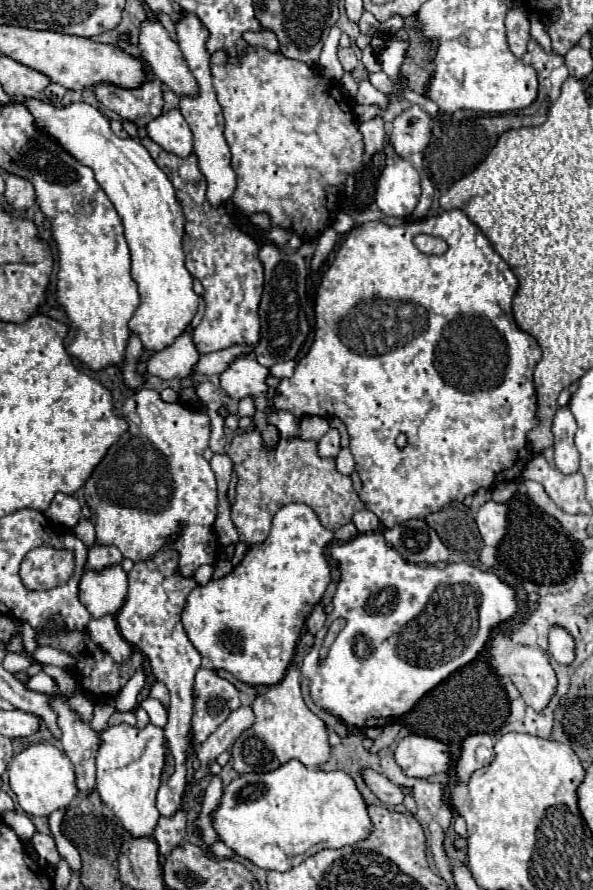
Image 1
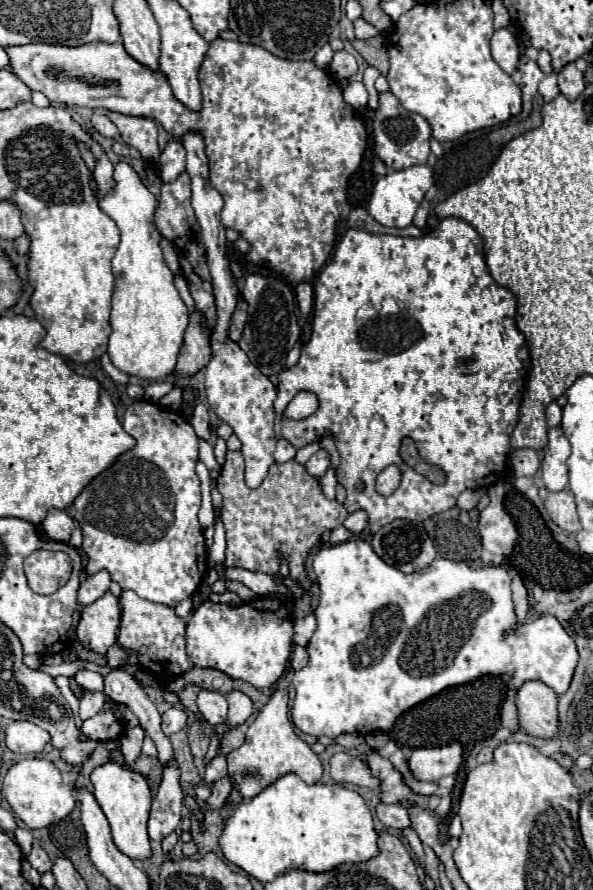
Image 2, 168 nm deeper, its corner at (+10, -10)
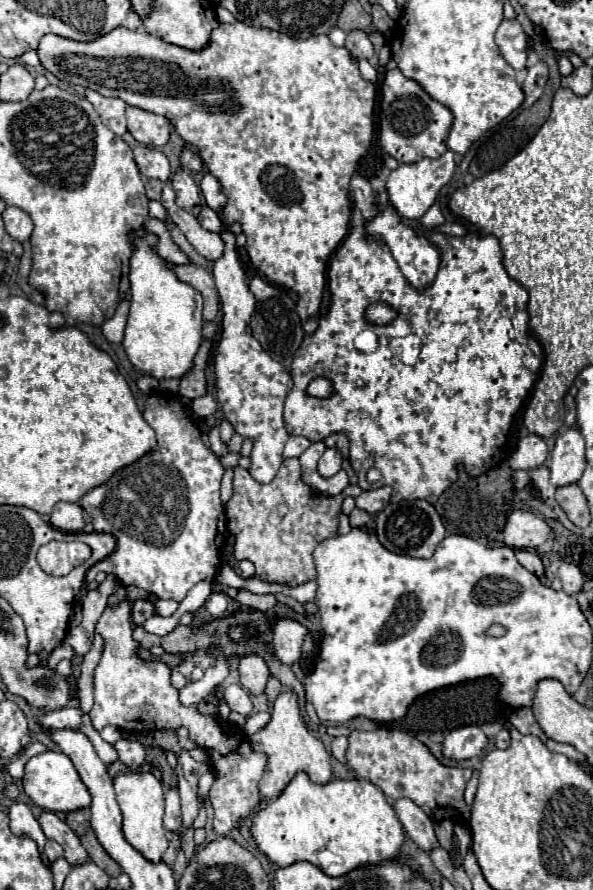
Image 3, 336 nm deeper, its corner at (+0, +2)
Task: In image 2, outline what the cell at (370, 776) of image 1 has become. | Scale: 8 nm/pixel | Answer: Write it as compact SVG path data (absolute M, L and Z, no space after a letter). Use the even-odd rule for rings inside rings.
M379 804L377 806L377 818L387 826L387 828L395 828L395 830L405 830L411 826L409 820L409 812L405 806L399 804Z

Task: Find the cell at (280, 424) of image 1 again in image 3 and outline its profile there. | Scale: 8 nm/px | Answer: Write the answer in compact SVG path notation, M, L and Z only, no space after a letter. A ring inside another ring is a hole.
M289 436L287 444L285 444L285 452L283 456L285 458L293 458L293 456L301 456L307 448L309 448L309 440L305 436Z

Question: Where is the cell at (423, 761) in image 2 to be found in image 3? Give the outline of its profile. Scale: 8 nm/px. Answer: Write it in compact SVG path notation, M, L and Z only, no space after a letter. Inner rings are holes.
M465 726L449 732L441 742L441 752L447 760L467 760L483 752L487 736L479 726Z

